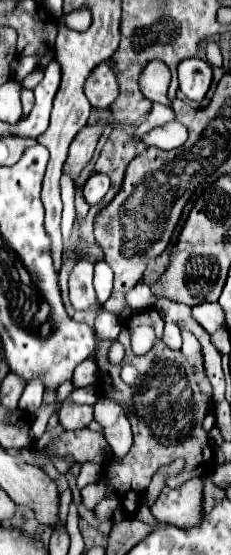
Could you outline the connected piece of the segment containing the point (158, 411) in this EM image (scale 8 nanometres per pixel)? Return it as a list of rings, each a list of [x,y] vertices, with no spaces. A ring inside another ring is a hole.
[[[146,309],[140,315],[124,321],[122,331],[118,335],[118,341],[126,347],[126,363],[136,367],[138,371],[138,385],[126,385],[120,379],[120,367],[112,367],[108,359],[102,353],[102,343],[96,351],[96,361],[100,367],[100,381],[98,381],[98,393],[104,397],[110,397],[118,401],[132,425],[134,433],[134,445],[128,455],[120,461],[110,459],[106,467],[110,467],[110,483],[106,497],[96,505],[96,515],[100,519],[108,519],[112,523],[132,519],[142,503],[142,495],[146,487],[150,485],[152,475],[166,463],[182,457],[186,459],[186,467],[180,475],[166,479],[166,485],[176,489],[182,483],[186,483],[192,477],[208,475],[214,467],[214,449],[208,445],[208,431],[202,429],[202,421],[208,415],[208,401],[206,395],[202,395],[202,389],[198,387],[198,377],[194,369],[188,365],[186,357],[180,351],[172,351],[162,343],[162,331],[164,321],[158,315],[156,309]],[[146,323],[152,325],[156,331],[160,331],[160,341],[154,345],[154,349],[146,357],[136,357],[130,349],[130,329]],[[140,415],[140,417],[138,417]]]

